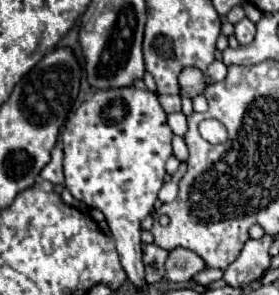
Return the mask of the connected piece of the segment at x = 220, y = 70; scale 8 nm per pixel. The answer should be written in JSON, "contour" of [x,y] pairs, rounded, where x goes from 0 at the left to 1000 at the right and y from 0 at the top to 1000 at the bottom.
{"contour":[[[763,207],[763,214],[742,227],[735,247],[742,247],[749,275],[771,281],[771,275],[792,275],[792,268],[814,254],[814,227],[799,220],[799,207]]]}

